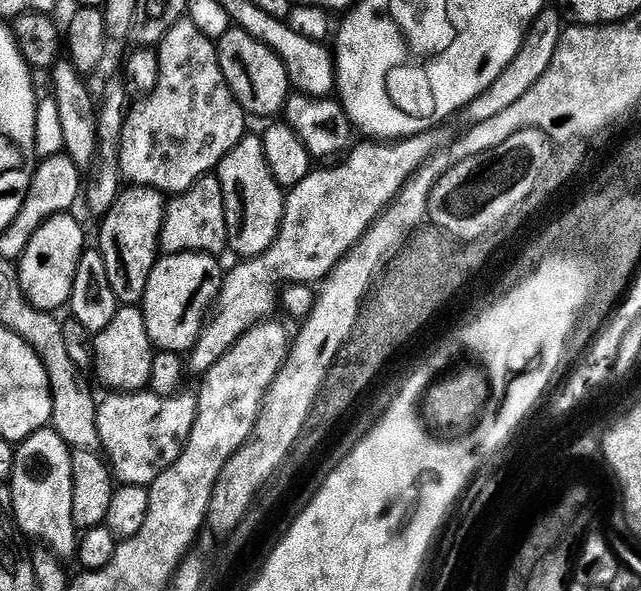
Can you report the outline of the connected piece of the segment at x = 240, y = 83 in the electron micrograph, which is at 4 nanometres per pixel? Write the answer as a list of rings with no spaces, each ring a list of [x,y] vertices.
[[[233,26],[226,34],[222,34],[216,44],[216,53],[229,90],[249,117],[272,116],[279,108],[281,111],[287,105],[290,95],[288,71],[282,58],[278,58],[278,54],[270,50],[270,46],[258,42],[250,34]]]

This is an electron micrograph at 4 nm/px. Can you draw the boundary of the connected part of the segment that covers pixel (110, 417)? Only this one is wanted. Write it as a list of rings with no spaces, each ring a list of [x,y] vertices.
[[[141,390],[139,392],[122,392],[119,394],[108,394],[108,397],[103,401],[102,399],[99,401],[97,410],[96,410],[96,426],[98,428],[98,434],[100,435],[100,446],[103,452],[103,455],[106,457],[107,463],[110,465],[110,471],[115,477],[117,481],[121,485],[125,484],[133,484],[134,486],[138,486],[139,488],[148,488],[153,481],[155,481],[160,474],[165,472],[170,465],[179,456],[182,454],[182,450],[184,449],[185,442],[188,441],[188,435],[190,434],[190,430],[194,426],[194,422],[196,421],[196,397],[190,391],[187,390],[181,391],[179,394],[175,394],[173,396],[160,396],[156,392],[151,390]]]

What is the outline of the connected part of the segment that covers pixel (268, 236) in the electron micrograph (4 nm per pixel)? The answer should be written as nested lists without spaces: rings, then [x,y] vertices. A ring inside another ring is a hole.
[[[244,135],[221,158],[218,165],[218,179],[220,189],[224,192],[228,248],[236,251],[240,258],[244,258],[249,255],[248,248],[263,250],[270,247],[275,242],[276,235],[280,233],[286,192],[270,174],[263,139],[259,135]]]

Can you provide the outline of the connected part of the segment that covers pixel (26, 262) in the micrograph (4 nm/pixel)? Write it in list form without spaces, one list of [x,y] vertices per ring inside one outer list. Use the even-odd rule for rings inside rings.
[[[58,212],[47,217],[48,221],[45,222],[44,225],[41,226],[40,229],[37,230],[36,233],[33,234],[32,237],[28,240],[28,245],[24,248],[24,253],[20,256],[20,264],[18,260],[18,279],[20,282],[20,288],[26,294],[26,298],[30,301],[32,305],[38,310],[42,310],[43,312],[51,312],[53,314],[59,313],[59,308],[62,309],[67,305],[68,299],[72,297],[72,287],[74,286],[74,274],[78,270],[78,262],[80,261],[80,255],[83,254],[86,250],[86,243],[84,244],[84,228],[79,224],[78,221],[72,217],[72,214],[68,212]]]

